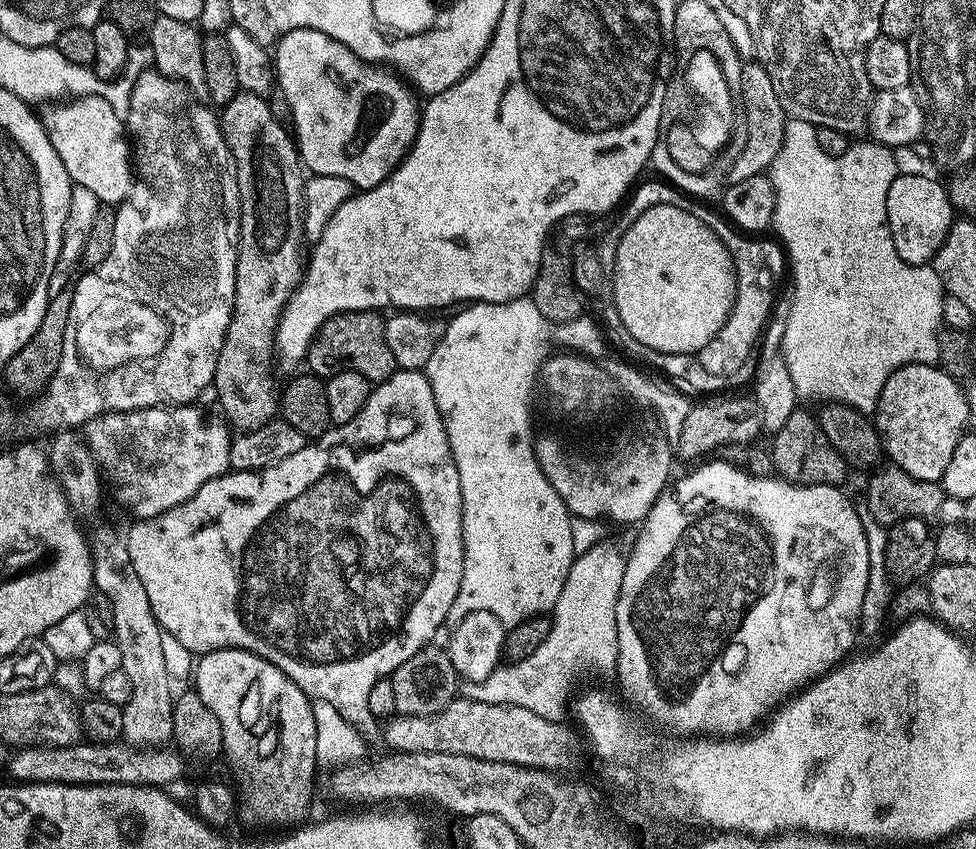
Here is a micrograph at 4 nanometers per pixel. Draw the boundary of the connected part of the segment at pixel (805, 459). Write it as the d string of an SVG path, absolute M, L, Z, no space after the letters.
M798 410L790 414L790 418L782 422L782 426L771 439L772 466L777 477L786 479L791 484L843 485L850 465L842 458L842 454L838 454L838 450L834 450L834 446L830 446L830 438L822 434L820 423L811 411Z

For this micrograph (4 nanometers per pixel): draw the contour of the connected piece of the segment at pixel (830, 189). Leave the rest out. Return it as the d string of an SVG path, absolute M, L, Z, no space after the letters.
M795 118L789 119L784 131L782 150L778 150L778 158L774 158L770 169L770 179L776 191L772 228L777 232L775 235L786 253L790 276L792 272L792 301L789 302L788 308L786 307L781 348L786 358L787 369L790 370L792 387L801 397L818 396L818 400L822 402L836 400L839 404L848 404L862 413L872 414L876 411L882 386L886 386L886 378L890 378L894 370L907 364L936 364L939 361L940 340L936 337L936 331L942 328L942 300L946 293L940 286L938 274L931 266L908 265L898 256L894 242L891 240L891 232L887 224L886 196L890 184L898 175L896 160L892 157L895 156L893 149L875 142L867 142L868 144L852 142L849 143L846 154L831 156L826 154L826 150L822 150L822 146L818 146L816 130L815 124Z

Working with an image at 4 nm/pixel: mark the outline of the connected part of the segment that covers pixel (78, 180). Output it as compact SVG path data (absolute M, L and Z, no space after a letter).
M83 96L52 110L48 117L43 117L42 123L50 138L50 146L58 150L58 158L62 158L62 166L66 166L66 174L72 183L86 186L90 194L100 199L101 205L119 206L125 203L134 192L134 164L130 159L130 140L126 135L125 121L116 113L114 106L97 96Z

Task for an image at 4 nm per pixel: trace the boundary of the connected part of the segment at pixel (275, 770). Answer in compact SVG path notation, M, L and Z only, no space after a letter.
M223 648L205 652L196 664L194 691L214 710L218 722L222 722L223 751L240 767L248 779L248 808L250 812L268 820L296 821L296 815L304 812L304 799L312 801L312 775L318 771L316 763L316 723L312 713L312 700L290 677L282 674L278 666L266 662L253 652L241 648Z

